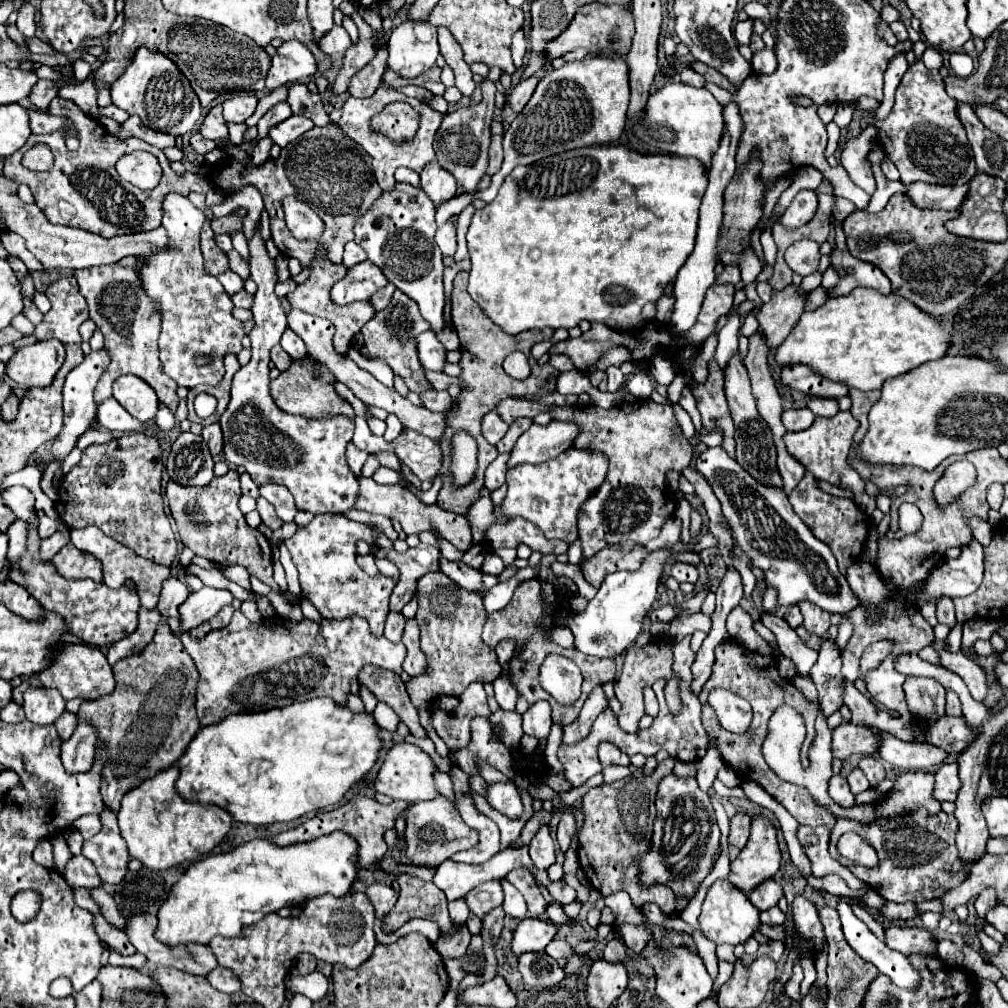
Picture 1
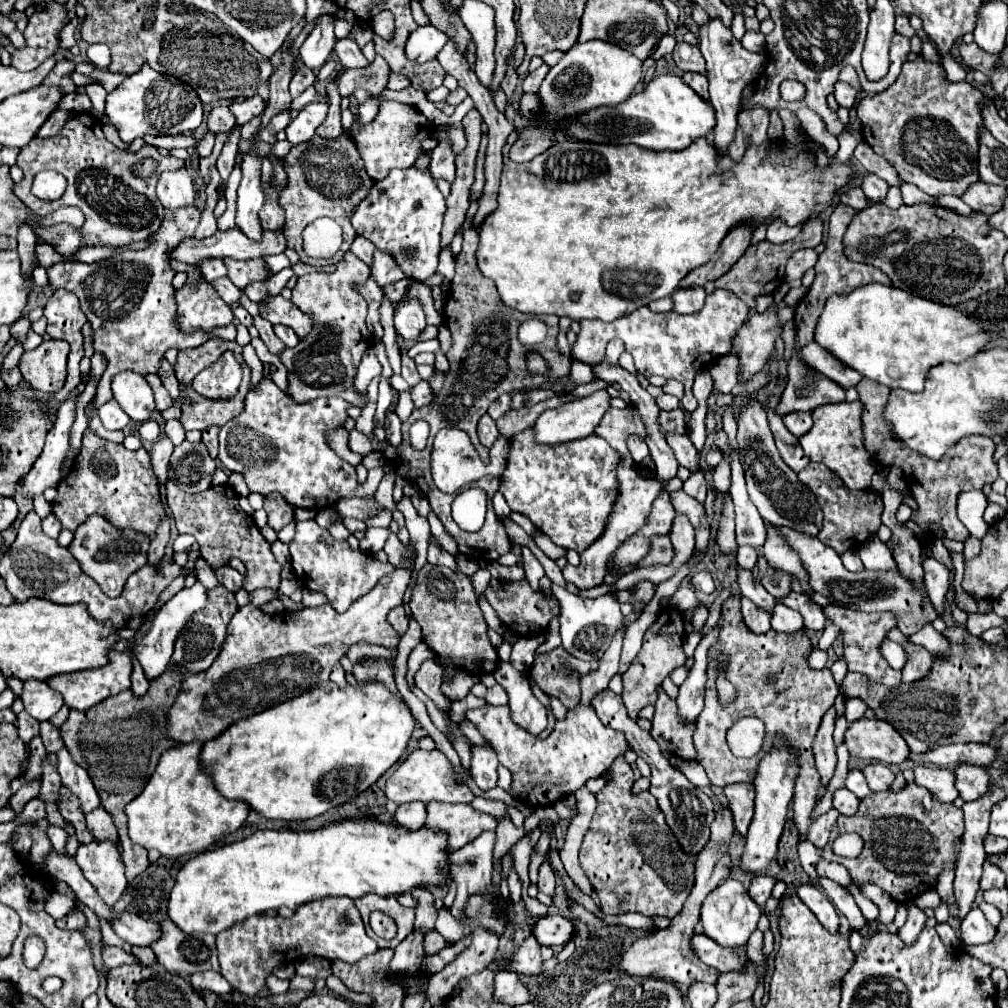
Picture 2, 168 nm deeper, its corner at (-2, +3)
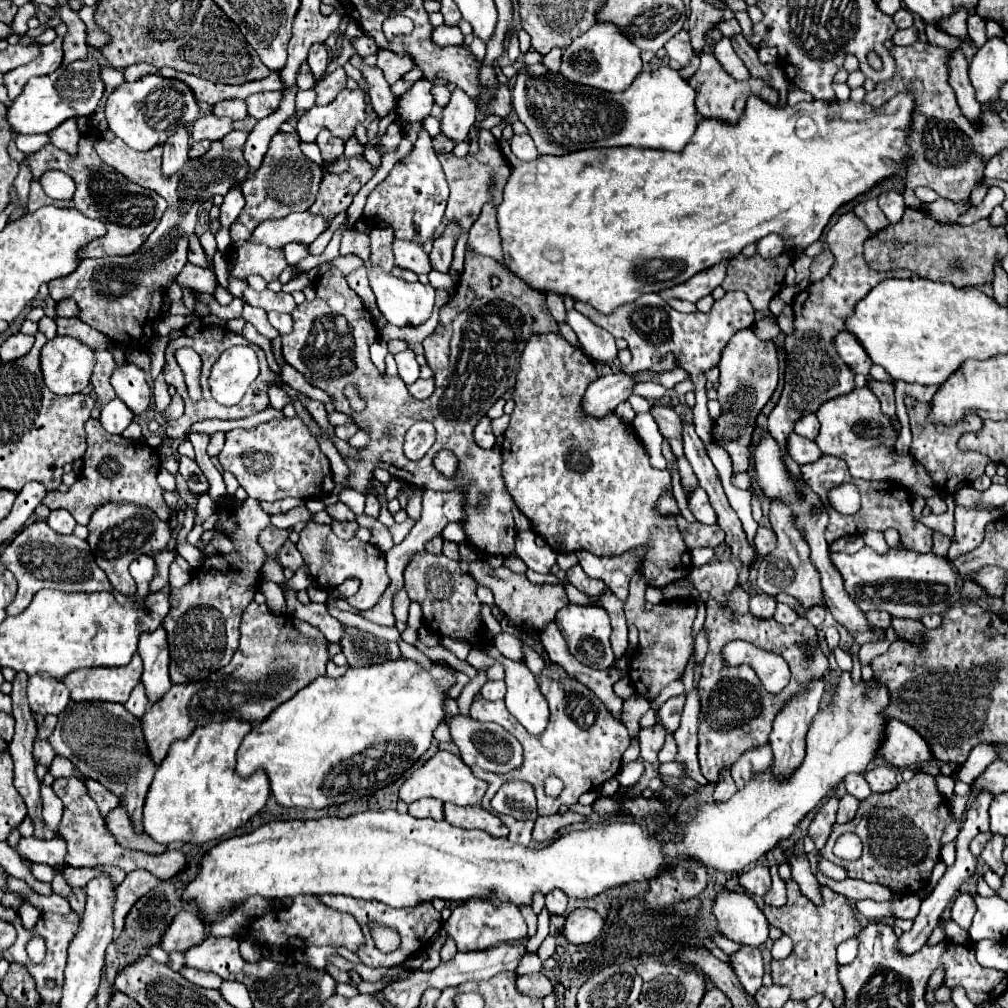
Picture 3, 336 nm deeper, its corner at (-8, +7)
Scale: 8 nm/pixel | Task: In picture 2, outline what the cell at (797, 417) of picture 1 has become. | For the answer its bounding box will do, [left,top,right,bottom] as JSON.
[784,411,812,437]

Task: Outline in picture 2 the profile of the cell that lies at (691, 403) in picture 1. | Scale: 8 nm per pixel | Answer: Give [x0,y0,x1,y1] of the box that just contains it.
[572,289,748,413]

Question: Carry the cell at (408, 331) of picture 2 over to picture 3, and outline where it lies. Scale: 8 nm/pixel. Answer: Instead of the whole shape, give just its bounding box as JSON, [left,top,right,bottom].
[368,265,434,327]

